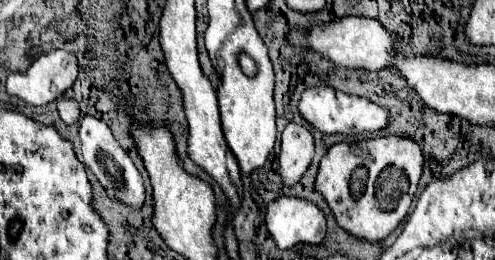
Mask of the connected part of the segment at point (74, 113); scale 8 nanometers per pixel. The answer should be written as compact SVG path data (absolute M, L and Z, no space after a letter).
M59 98L57 106L59 106L59 114L61 114L63 122L73 124L79 118L81 110L79 110L79 104L73 98Z

